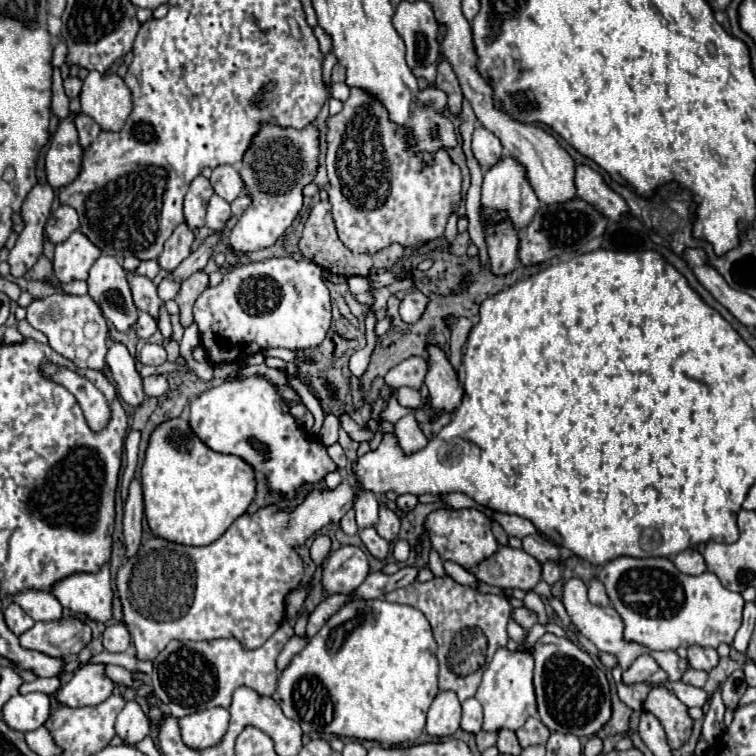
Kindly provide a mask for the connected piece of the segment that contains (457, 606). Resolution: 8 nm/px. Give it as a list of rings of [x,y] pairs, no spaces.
[[[451,576],[435,578],[431,582],[415,582],[415,584],[409,584],[407,588],[387,592],[383,598],[389,600],[389,602],[409,604],[409,606],[421,610],[425,614],[425,618],[429,620],[429,624],[433,628],[433,636],[439,644],[439,652],[437,652],[437,658],[439,658],[439,690],[457,692],[461,702],[475,696],[485,666],[481,666],[479,670],[475,670],[471,674],[455,674],[453,666],[449,664],[449,652],[451,652],[451,646],[453,646],[453,638],[459,632],[463,632],[465,628],[479,628],[485,634],[487,640],[491,638],[493,646],[507,646],[507,640],[509,640],[507,620],[509,620],[511,604],[507,600],[503,600],[501,596],[479,594],[477,590],[473,590],[469,586],[461,586]]]

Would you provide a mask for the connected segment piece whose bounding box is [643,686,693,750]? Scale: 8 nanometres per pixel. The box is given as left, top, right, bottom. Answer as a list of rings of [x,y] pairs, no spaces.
[[[665,686],[651,688],[651,692],[643,702],[643,710],[651,712],[663,724],[669,746],[673,750],[681,748],[689,740],[693,730],[693,720],[687,712],[687,706]]]

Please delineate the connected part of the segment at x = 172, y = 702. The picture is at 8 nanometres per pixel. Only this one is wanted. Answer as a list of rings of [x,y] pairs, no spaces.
[[[283,622],[279,630],[259,648],[247,650],[241,640],[221,638],[209,642],[193,642],[193,640],[171,640],[167,648],[153,660],[151,686],[155,696],[161,700],[163,708],[175,716],[183,718],[187,714],[195,714],[207,708],[229,708],[231,696],[235,688],[249,686],[257,690],[261,696],[271,696],[277,688],[277,656],[293,636],[293,628],[289,622]]]

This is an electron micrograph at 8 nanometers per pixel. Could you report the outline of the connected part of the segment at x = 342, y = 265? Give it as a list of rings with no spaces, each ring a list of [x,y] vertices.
[[[319,202],[313,206],[307,222],[305,222],[305,228],[303,228],[303,236],[299,240],[299,248],[301,248],[301,254],[307,256],[309,260],[313,260],[315,264],[319,264],[321,268],[327,268],[329,272],[335,272],[335,274],[341,274],[341,276],[369,276],[371,270],[391,270],[399,260],[401,256],[405,254],[403,246],[399,244],[393,244],[389,246],[389,250],[381,250],[377,254],[361,254],[361,256],[355,256],[337,236],[337,230],[335,230],[335,224],[333,224],[333,218],[331,218],[331,204],[329,202]]]

